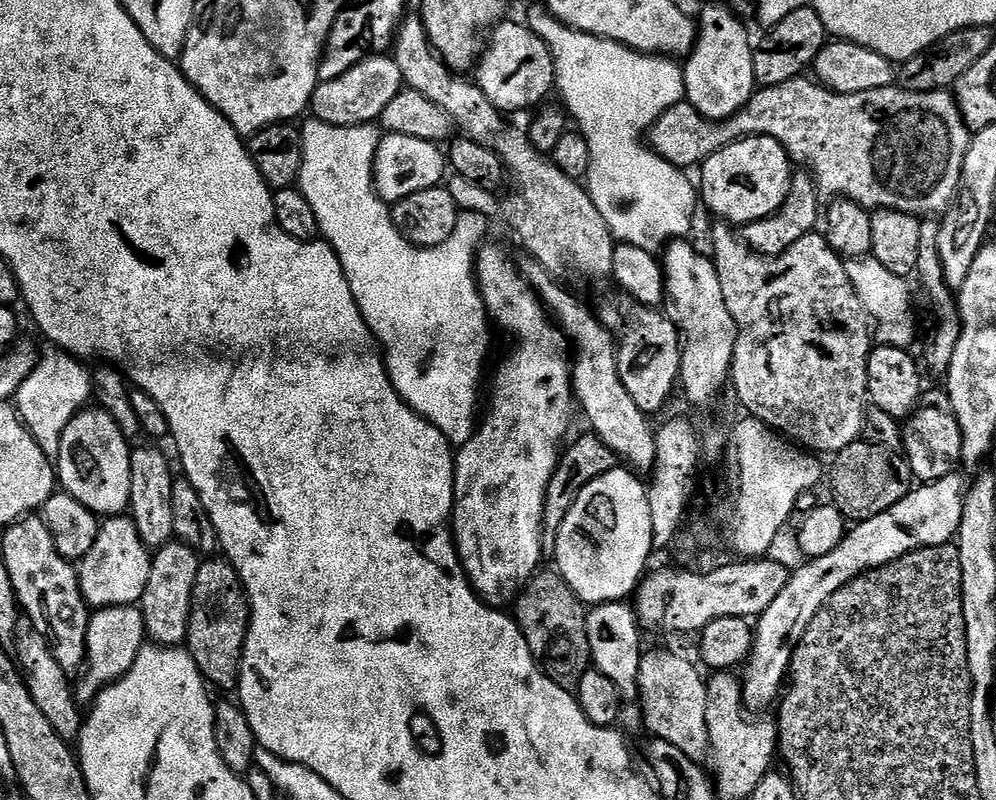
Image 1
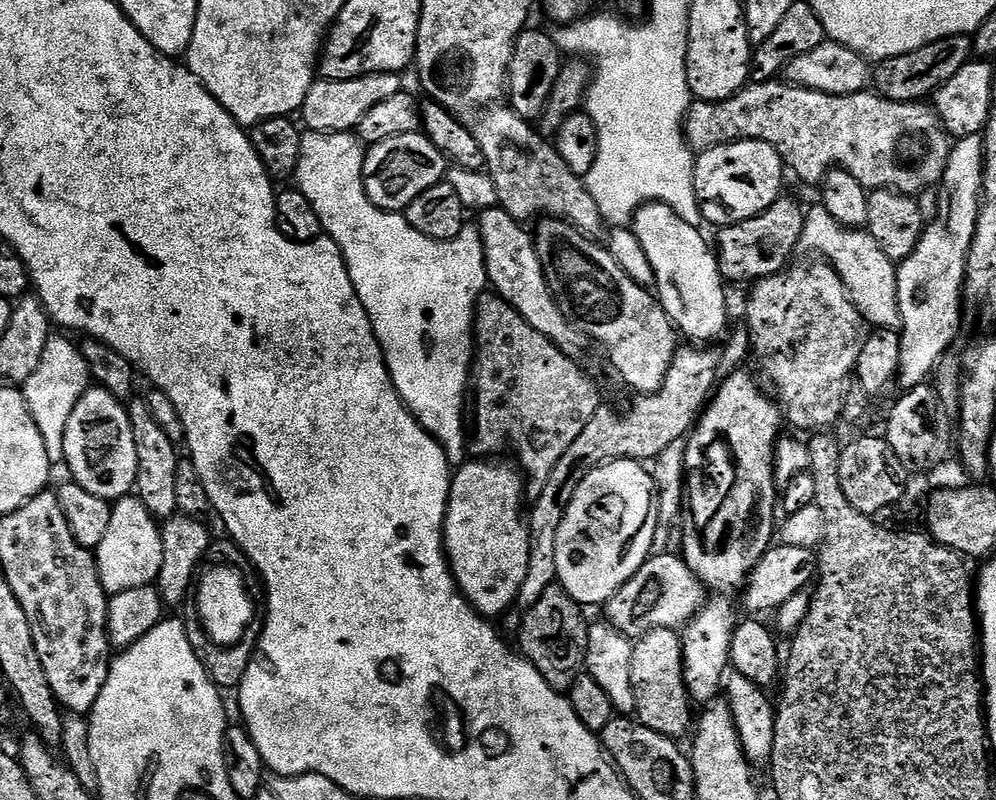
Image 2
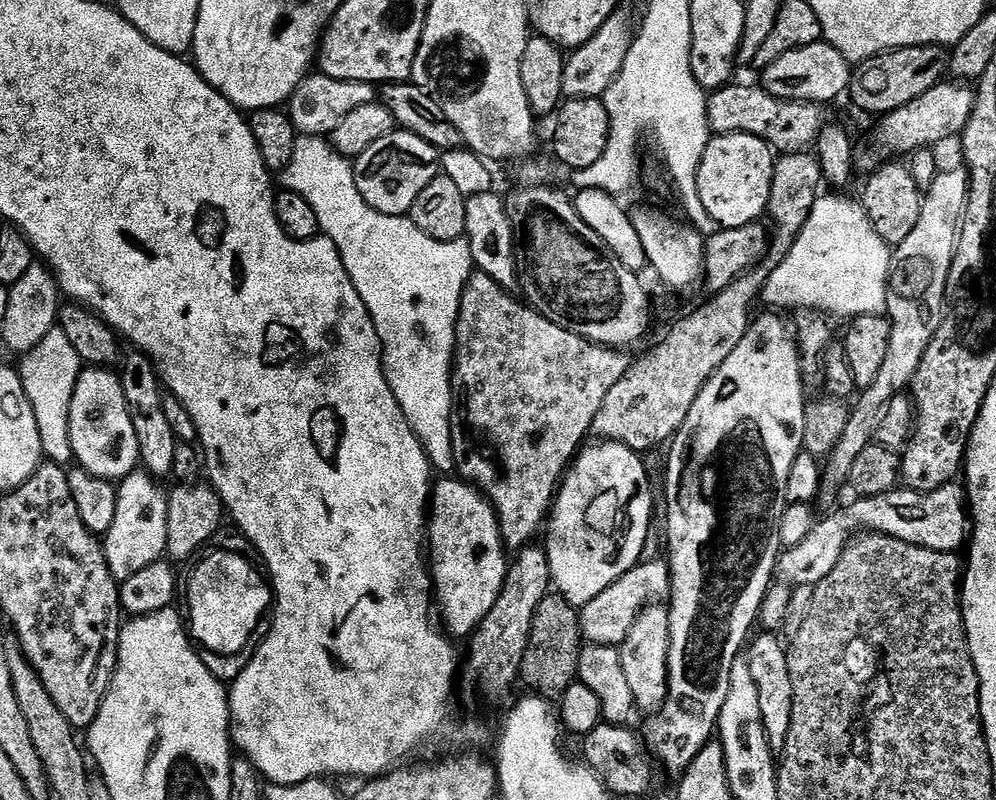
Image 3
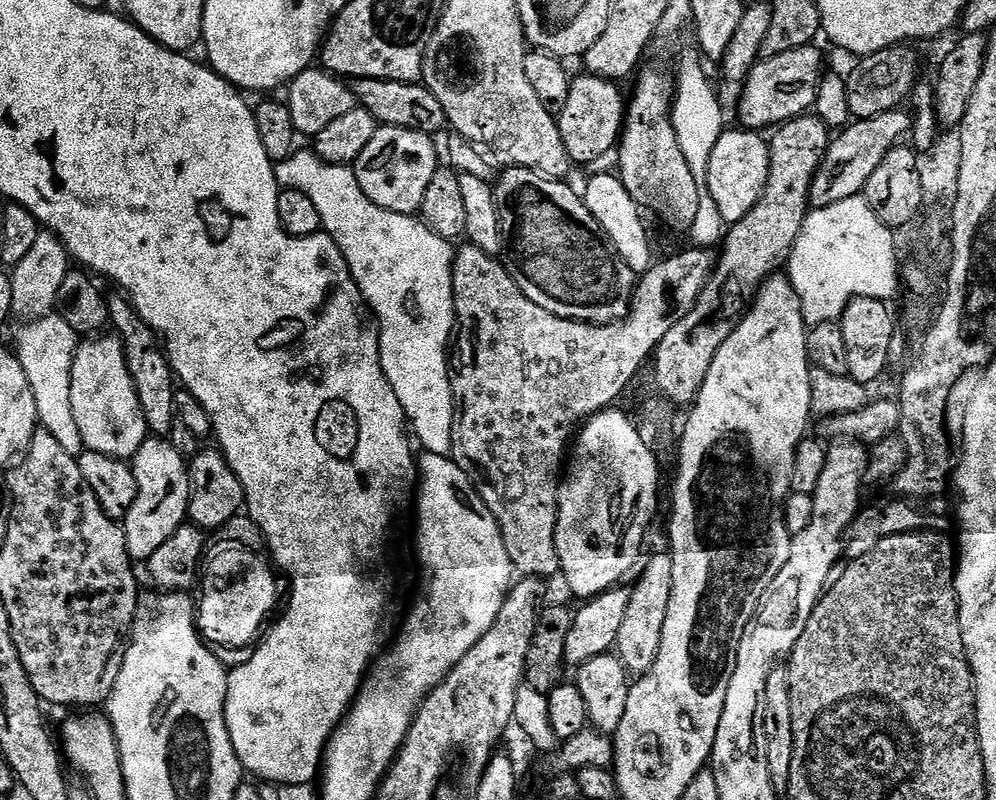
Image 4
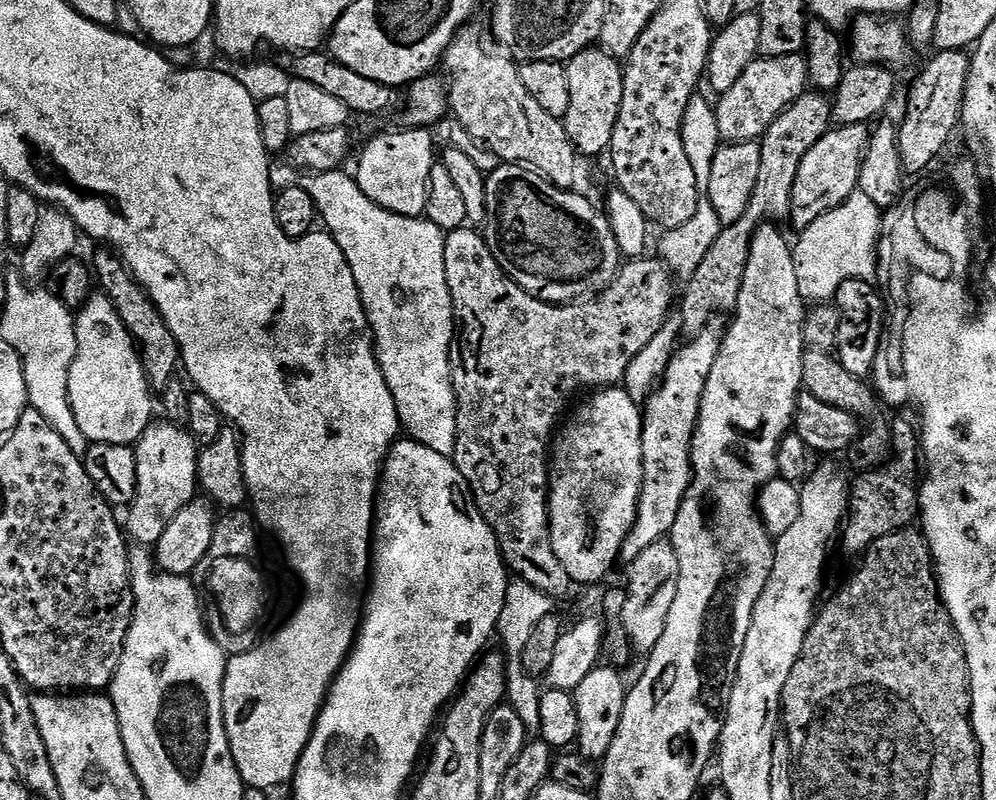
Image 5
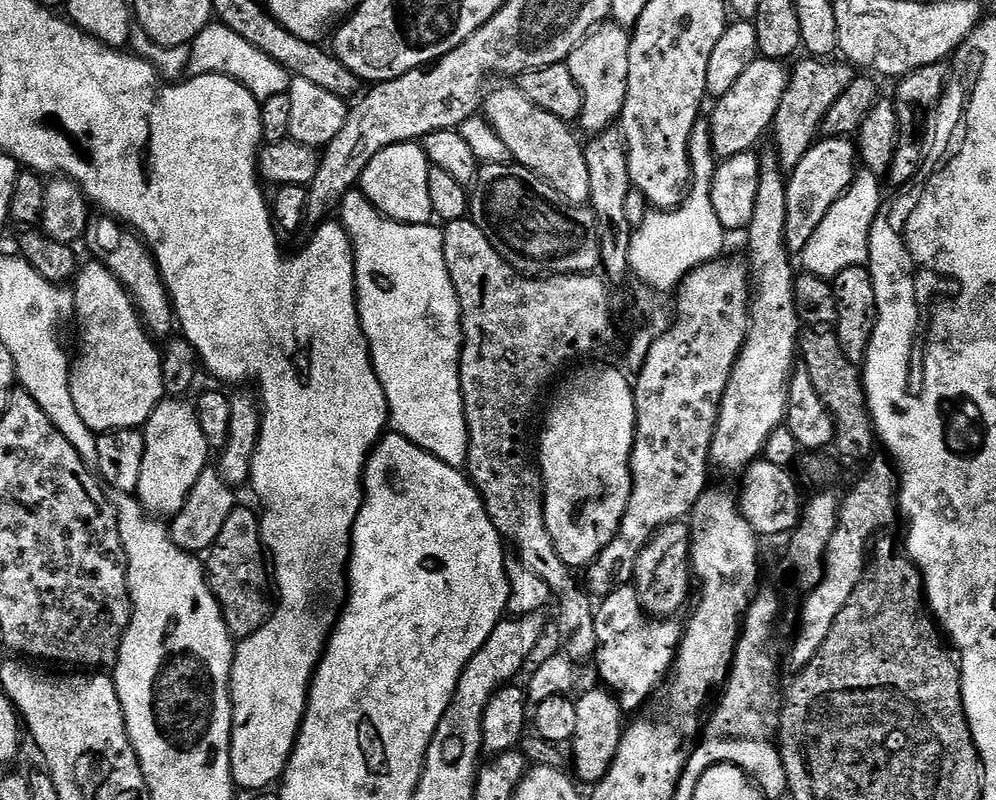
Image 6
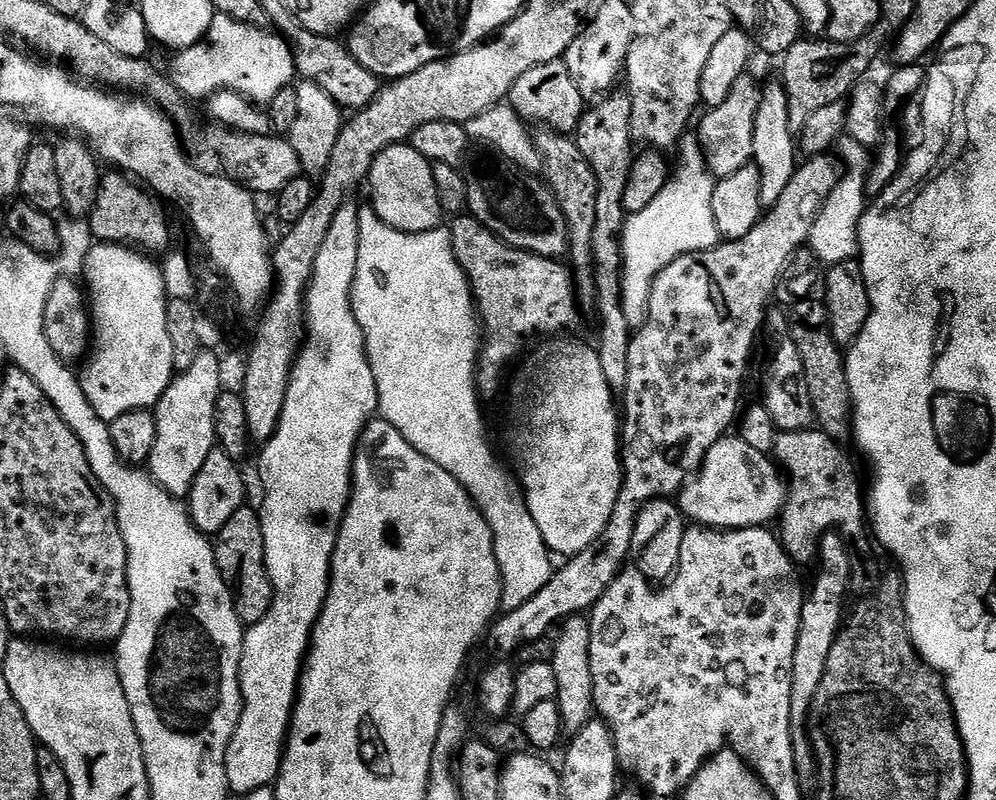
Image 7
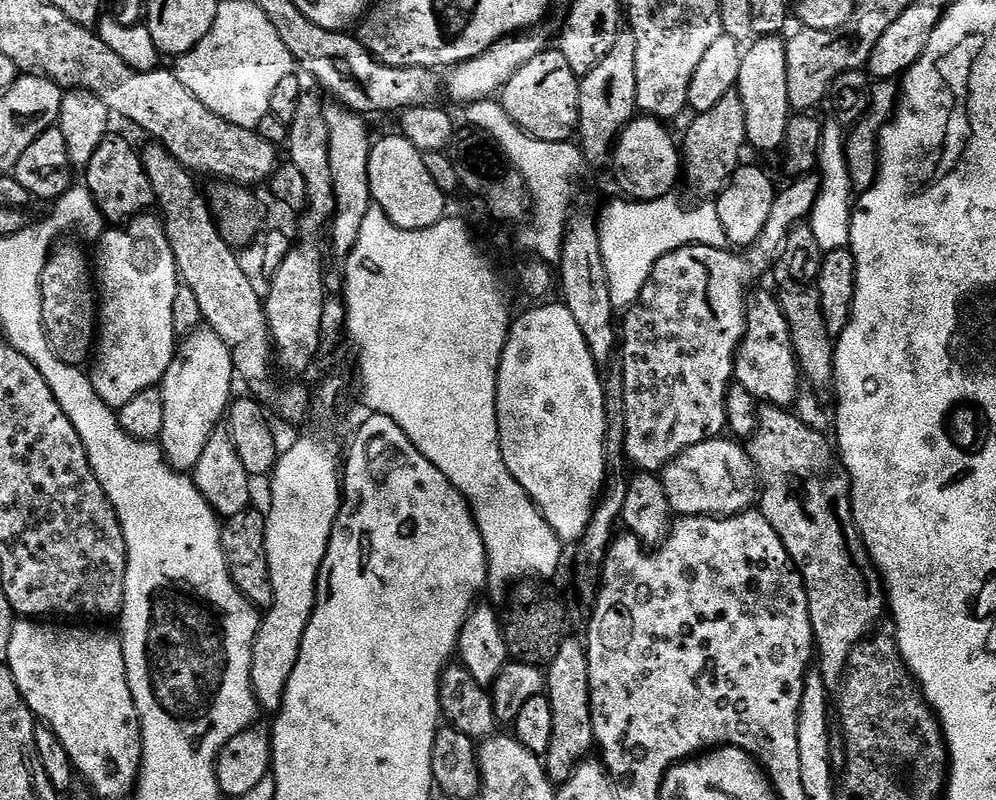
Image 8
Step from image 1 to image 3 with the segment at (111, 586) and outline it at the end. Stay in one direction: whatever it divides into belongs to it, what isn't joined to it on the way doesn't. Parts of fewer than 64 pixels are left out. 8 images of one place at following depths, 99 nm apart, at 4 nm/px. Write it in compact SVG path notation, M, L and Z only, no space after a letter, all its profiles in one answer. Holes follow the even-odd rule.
M144 470L131 472L119 481L116 490L118 510L114 510L114 526L110 526L102 540L104 556L117 582L138 574L138 570L146 570L146 566L167 553L166 514L169 493L163 492L156 484L159 484L157 477Z

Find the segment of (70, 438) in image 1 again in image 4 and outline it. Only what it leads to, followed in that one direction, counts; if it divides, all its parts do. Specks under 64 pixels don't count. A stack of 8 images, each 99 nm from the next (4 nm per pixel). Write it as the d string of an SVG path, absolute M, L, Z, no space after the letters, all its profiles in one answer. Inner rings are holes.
M115 334L85 339L77 347L72 363L70 406L74 406L74 422L78 422L78 434L82 434L87 451L128 462L149 439L148 423L126 366L124 347Z

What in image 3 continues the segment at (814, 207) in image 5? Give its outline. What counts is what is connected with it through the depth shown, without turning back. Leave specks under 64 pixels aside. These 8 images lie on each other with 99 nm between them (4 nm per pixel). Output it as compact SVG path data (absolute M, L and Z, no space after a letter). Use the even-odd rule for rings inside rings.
M948 83L935 84L933 88L926 90L926 94L922 94L922 98L914 98L914 102L881 115L880 125L872 132L872 145L869 146L868 153L865 156L863 153L859 157L859 167L872 170L893 158L907 157L918 148L933 146L942 138L961 135L970 122L970 114L976 104L976 98L973 89L967 83Z

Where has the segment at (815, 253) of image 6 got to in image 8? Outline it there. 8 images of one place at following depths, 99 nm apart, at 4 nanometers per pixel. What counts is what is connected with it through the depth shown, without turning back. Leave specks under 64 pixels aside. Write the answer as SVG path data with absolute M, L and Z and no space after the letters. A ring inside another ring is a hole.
M835 118L824 120L822 142L818 150L818 175L820 193L812 208L812 215L806 223L814 230L814 239L822 251L833 252L849 247L852 242L852 211L854 209L854 189L850 182L850 166L846 162L845 125Z

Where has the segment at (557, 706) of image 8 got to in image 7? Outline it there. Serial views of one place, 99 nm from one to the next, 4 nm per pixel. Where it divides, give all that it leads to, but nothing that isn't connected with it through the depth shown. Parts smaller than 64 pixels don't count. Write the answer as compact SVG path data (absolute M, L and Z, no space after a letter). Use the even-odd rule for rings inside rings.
M587 615L570 616L559 625L560 633L550 644L550 663L558 681L556 705L562 714L565 733L574 734L594 718L594 674L590 674L590 634L592 621Z

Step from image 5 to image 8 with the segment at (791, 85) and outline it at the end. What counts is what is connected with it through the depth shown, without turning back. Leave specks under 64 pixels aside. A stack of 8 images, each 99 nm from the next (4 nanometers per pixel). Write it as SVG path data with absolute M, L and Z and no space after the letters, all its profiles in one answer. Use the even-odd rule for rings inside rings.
M734 90L711 110L693 115L688 137L682 140L682 176L700 198L716 198L724 191L737 168L741 167L740 151L746 148L746 110L739 91Z

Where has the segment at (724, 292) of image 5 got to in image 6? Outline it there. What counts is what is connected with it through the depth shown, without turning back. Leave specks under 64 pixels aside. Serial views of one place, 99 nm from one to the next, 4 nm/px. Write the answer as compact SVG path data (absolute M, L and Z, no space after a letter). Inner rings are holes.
M804 58L796 69L791 69L788 89L786 94L782 94L782 102L774 121L774 151L776 159L785 169L796 168L798 162L802 162L802 158L812 149L818 139L820 123L826 118L830 106L838 102L842 90L846 90L846 86L850 86L853 79L853 65L836 58Z

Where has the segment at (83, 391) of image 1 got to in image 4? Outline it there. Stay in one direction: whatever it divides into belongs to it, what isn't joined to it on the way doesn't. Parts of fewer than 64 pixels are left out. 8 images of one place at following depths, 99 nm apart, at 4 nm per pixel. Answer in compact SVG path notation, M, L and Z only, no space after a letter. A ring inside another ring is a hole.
M59 314L44 316L41 320L34 320L23 325L24 328L16 336L14 351L20 360L22 370L26 370L26 378L30 382L30 390L34 390L36 403L36 419L54 439L66 450L66 454L79 457L85 451L82 434L78 434L78 422L74 422L74 406L70 406L70 382L72 381L72 363L76 357L78 337L70 326L66 326L64 319Z

